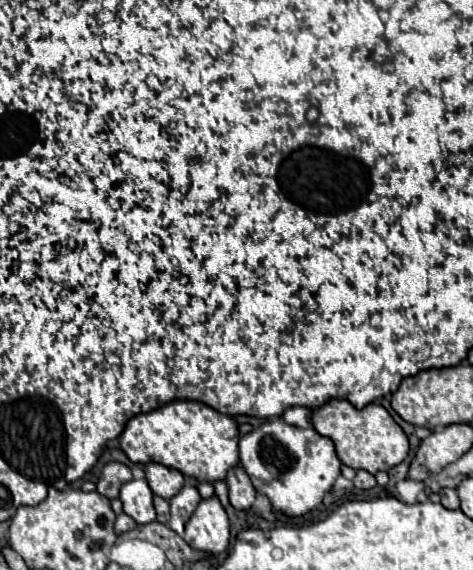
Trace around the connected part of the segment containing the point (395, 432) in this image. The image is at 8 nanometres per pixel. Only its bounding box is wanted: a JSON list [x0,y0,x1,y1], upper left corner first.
[312,400,408,474]

